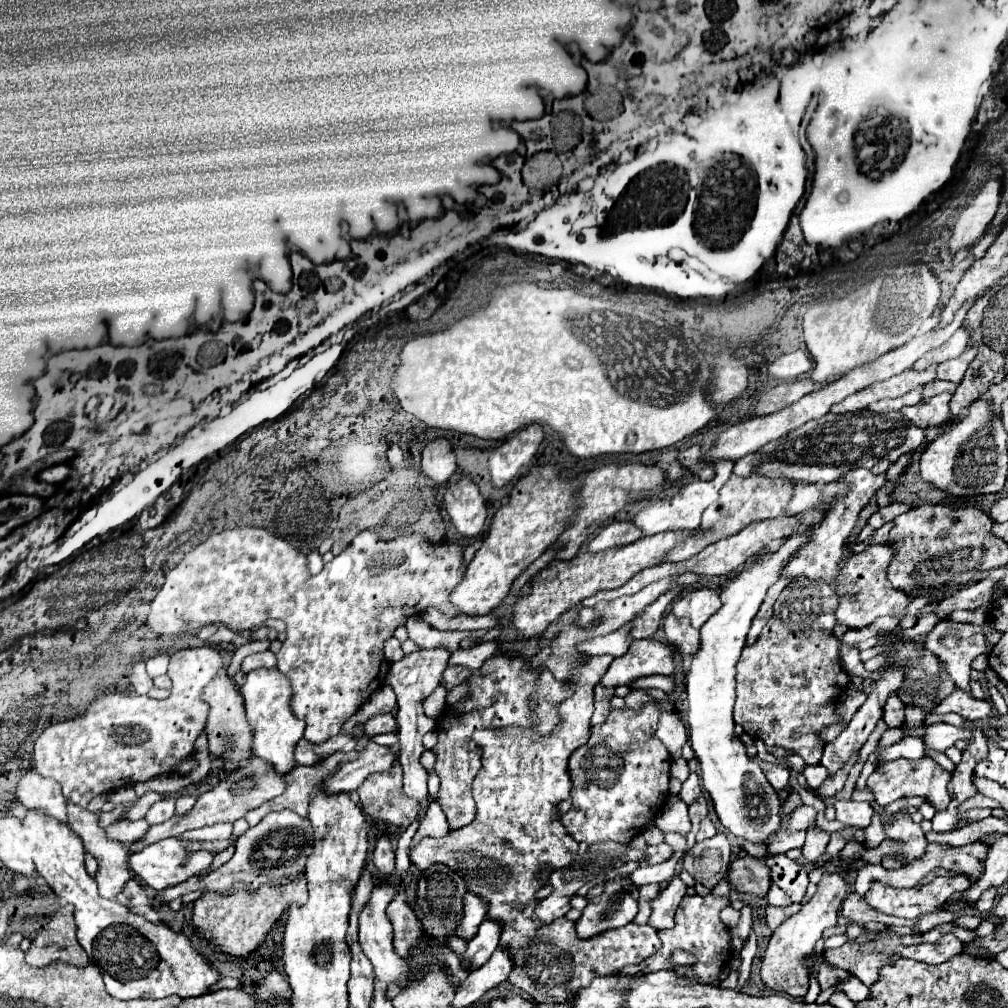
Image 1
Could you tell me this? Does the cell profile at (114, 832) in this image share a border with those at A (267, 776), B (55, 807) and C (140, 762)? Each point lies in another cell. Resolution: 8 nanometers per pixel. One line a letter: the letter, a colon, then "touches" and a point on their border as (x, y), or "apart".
A: touches (139, 838)
B: apart
C: apart

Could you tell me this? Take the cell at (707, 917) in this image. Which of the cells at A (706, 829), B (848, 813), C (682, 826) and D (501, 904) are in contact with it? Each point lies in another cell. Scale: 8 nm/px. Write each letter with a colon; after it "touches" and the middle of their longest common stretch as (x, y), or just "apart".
A: apart
B: apart
C: apart
D: touches (656, 951)

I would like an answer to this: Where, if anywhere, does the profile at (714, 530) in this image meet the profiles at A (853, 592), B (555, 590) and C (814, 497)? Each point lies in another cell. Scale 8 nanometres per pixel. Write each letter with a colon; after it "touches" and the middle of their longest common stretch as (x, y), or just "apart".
A: apart
B: touches (682, 541)
C: touches (786, 505)

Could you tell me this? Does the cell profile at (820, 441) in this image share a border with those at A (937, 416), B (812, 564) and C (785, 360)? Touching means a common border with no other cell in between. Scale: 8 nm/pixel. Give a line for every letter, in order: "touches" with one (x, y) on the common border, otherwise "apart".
A: touches (910, 421)
B: touches (852, 469)
C: apart

